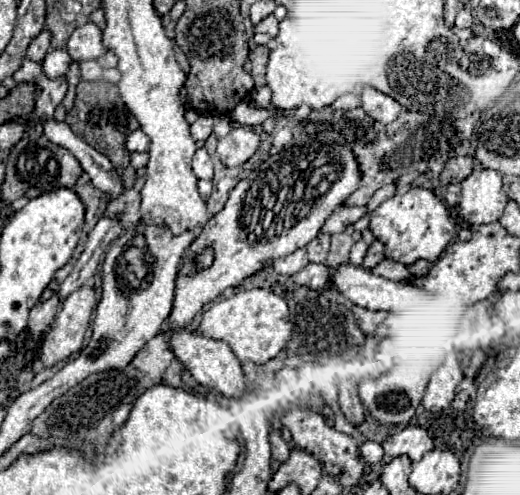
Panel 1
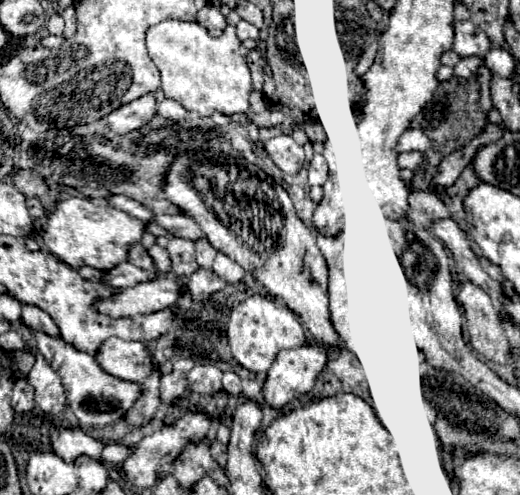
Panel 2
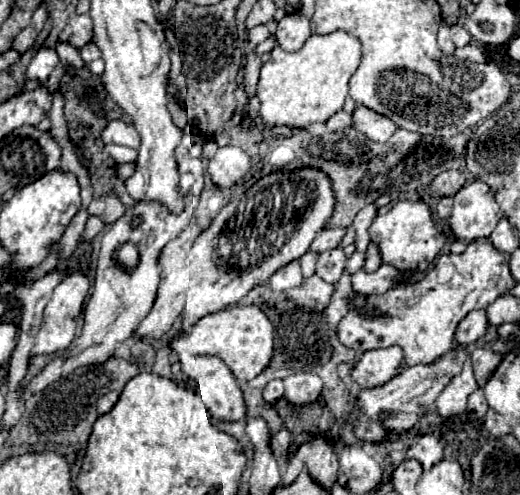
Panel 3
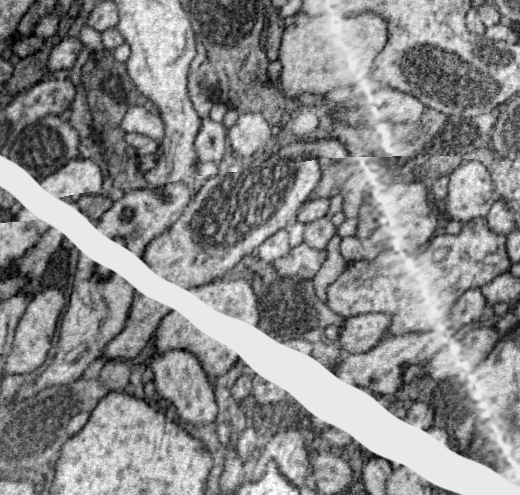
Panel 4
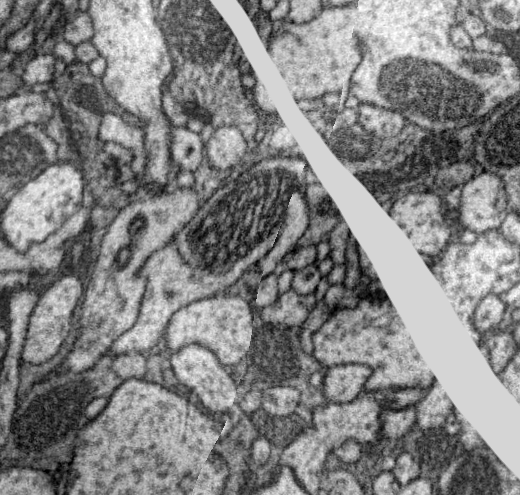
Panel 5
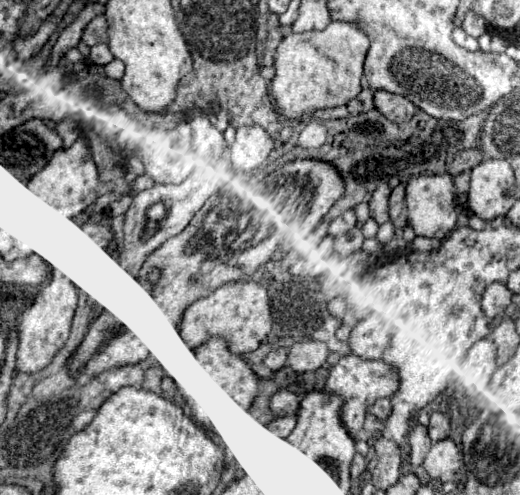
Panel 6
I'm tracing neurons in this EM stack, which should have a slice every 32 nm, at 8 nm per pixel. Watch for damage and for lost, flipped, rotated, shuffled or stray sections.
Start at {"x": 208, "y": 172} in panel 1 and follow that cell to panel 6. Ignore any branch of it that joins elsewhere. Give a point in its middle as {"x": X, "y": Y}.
{"x": 208, "y": 143}

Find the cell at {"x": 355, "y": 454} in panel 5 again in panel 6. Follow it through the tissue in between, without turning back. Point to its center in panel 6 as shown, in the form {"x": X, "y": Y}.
{"x": 380, "y": 410}

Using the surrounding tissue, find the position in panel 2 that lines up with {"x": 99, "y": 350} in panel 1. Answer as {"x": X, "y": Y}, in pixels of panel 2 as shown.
{"x": 453, "y": 348}

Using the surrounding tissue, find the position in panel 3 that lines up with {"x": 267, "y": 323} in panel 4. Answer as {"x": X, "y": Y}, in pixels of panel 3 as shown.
{"x": 279, "y": 353}

